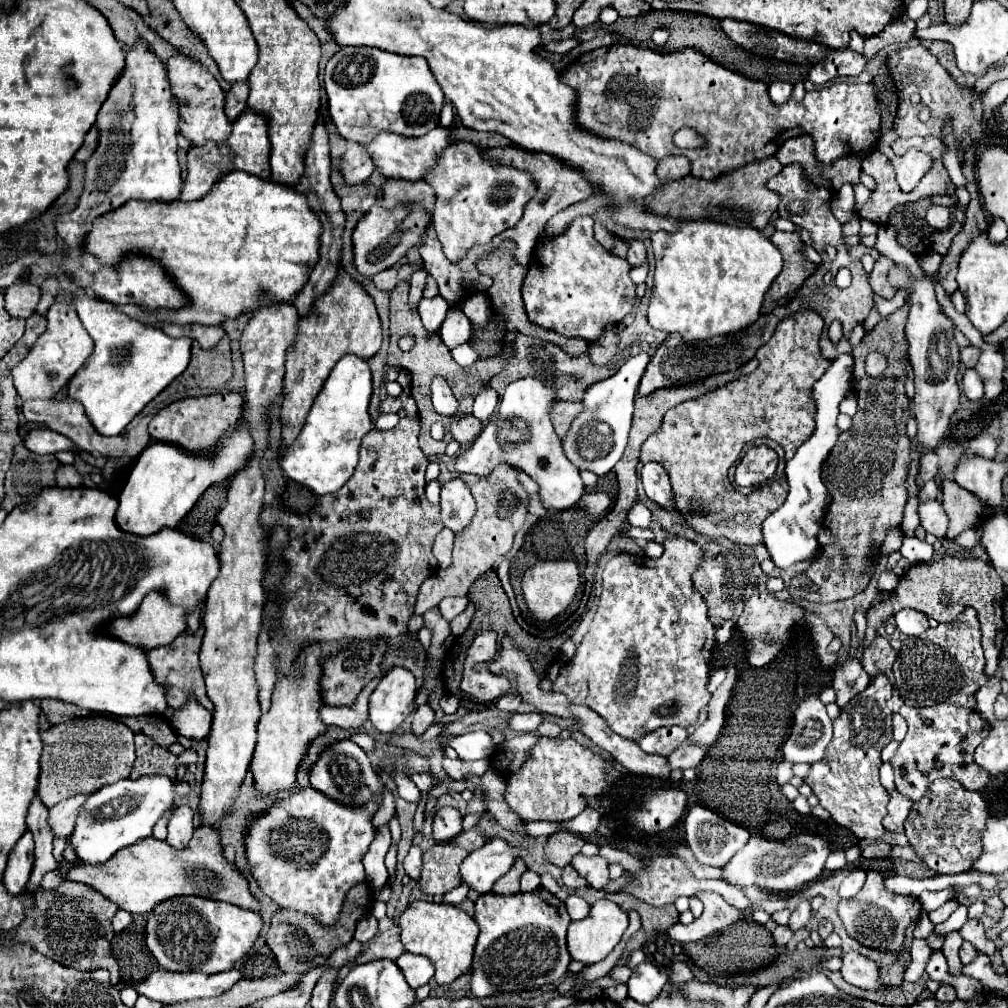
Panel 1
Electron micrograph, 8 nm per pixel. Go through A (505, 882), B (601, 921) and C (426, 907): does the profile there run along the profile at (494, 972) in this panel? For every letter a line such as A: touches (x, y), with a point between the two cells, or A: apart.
A: touches (504, 895)
B: touches (566, 941)
C: touches (475, 942)

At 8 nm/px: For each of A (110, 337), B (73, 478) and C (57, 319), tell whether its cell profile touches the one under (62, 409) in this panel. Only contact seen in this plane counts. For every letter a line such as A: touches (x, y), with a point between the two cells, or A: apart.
A: touches (91, 421)
B: apart
C: touches (37, 398)

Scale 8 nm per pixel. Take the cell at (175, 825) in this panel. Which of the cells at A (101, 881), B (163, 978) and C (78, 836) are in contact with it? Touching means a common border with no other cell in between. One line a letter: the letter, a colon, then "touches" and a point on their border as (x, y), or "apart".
A: touches (184, 846)
B: apart
C: touches (177, 804)

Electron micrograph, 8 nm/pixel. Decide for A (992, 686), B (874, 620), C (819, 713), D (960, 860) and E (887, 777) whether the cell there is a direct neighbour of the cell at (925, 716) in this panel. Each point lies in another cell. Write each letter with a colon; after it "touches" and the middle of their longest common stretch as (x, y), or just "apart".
A: touches (982, 716)
B: apart
C: apart
D: touches (954, 779)
E: touches (893, 773)

